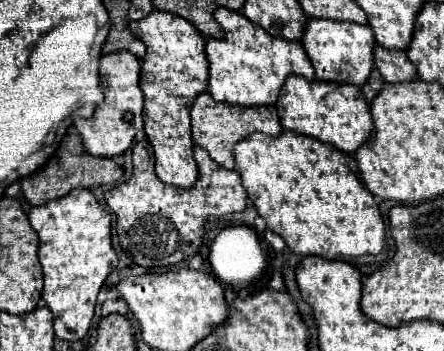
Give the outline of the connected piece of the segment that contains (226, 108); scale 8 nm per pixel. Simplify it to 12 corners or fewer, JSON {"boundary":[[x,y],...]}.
{"boundary":[[191,106],[193,142],[223,168],[253,132],[281,134],[275,106]]}

